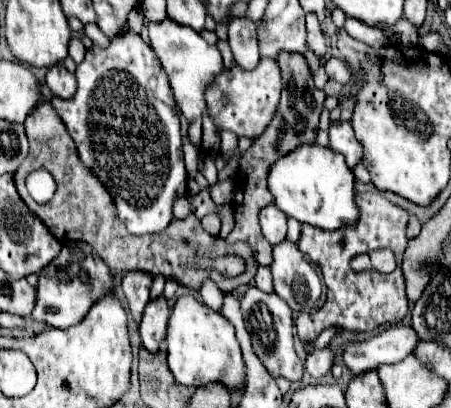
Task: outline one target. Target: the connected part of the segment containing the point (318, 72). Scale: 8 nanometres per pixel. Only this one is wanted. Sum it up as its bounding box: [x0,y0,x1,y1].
[306,56,328,90]

